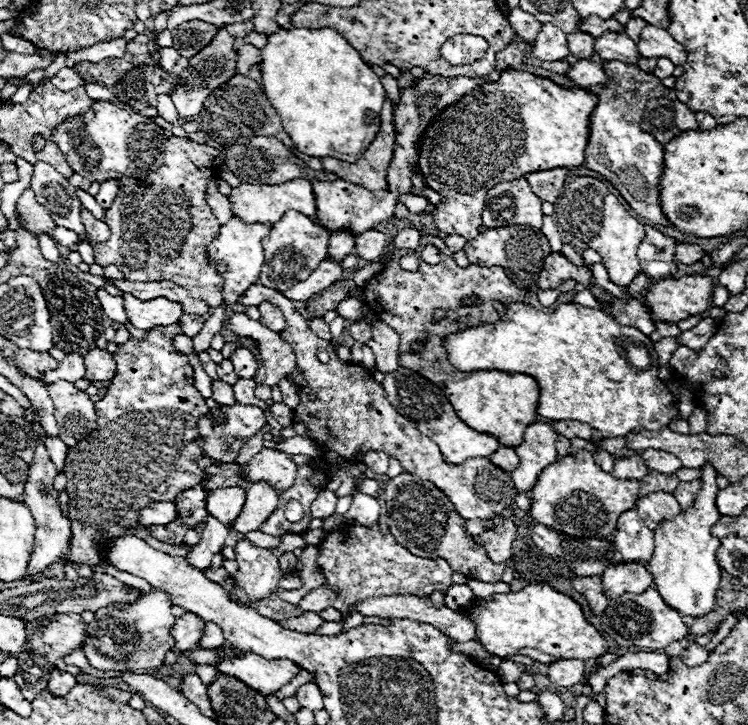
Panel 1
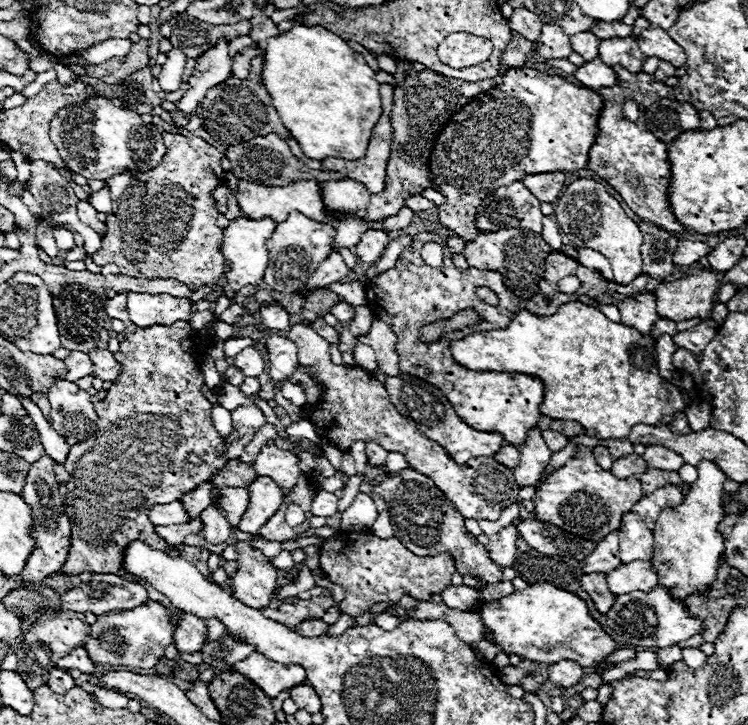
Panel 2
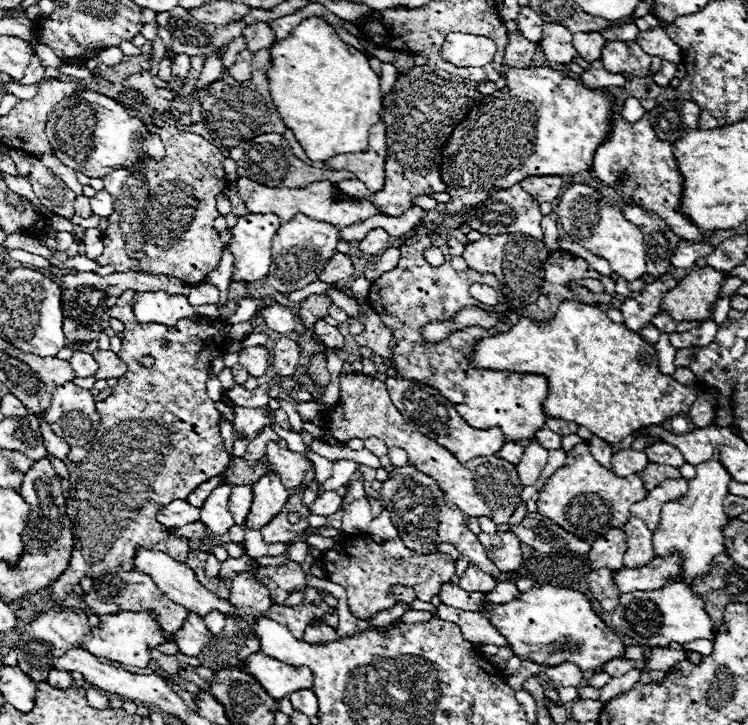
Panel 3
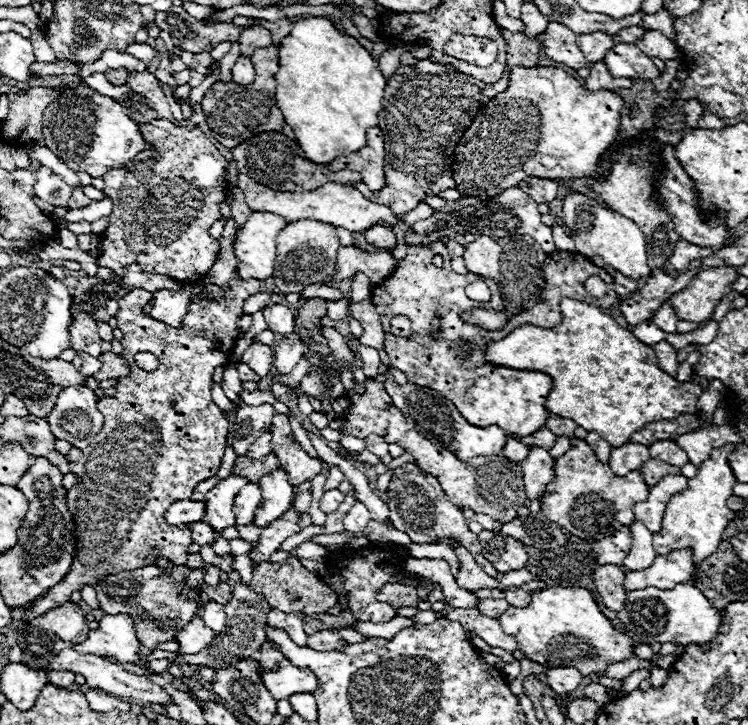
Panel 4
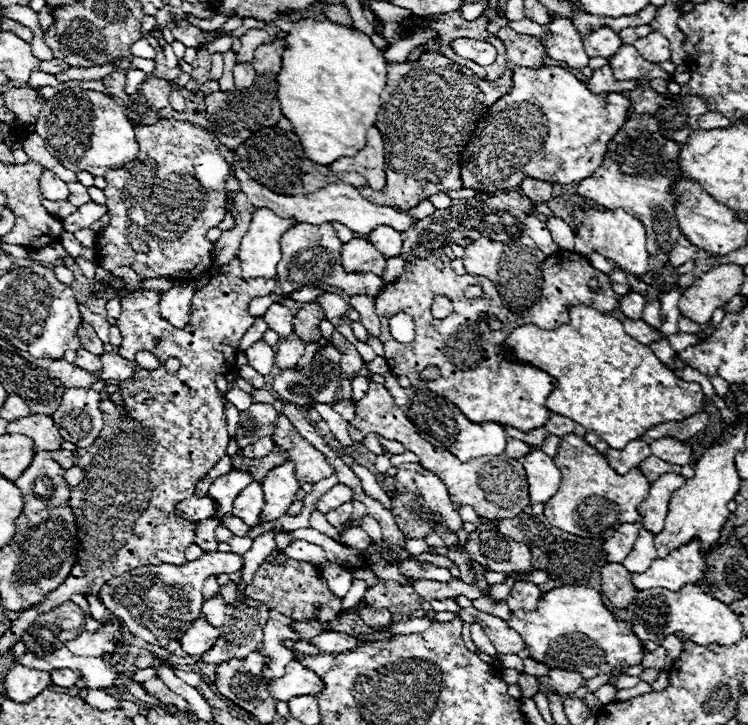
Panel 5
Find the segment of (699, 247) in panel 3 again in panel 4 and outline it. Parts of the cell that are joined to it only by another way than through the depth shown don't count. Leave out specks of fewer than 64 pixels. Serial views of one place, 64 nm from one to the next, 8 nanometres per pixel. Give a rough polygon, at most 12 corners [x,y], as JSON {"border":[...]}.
{"border":[[686,240],[676,242],[666,270],[686,270],[690,260],[708,258],[714,252]]}

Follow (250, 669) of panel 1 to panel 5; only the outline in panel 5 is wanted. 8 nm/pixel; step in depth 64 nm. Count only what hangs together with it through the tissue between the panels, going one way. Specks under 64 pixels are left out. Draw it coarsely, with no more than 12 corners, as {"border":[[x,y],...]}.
{"border":[[298,660],[268,682],[276,700],[318,696],[324,682]]}

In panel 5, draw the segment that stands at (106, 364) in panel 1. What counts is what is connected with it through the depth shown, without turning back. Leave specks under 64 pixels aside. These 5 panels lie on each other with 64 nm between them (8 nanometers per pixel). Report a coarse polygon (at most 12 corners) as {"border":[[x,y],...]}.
{"border":[[102,354],[102,380],[132,378],[136,364],[120,354]]}

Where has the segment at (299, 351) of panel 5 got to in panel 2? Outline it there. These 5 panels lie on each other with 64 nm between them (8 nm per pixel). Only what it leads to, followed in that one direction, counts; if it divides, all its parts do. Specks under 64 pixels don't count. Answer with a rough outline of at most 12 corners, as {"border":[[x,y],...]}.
{"border":[[286,336],[268,338],[268,374],[286,380],[298,368],[298,348]]}

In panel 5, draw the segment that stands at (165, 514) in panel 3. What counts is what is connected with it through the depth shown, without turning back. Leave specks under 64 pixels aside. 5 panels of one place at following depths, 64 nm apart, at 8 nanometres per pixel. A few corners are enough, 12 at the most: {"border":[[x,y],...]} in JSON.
{"border":[[208,494],[180,502],[182,518],[198,522],[216,516],[218,502]]}

